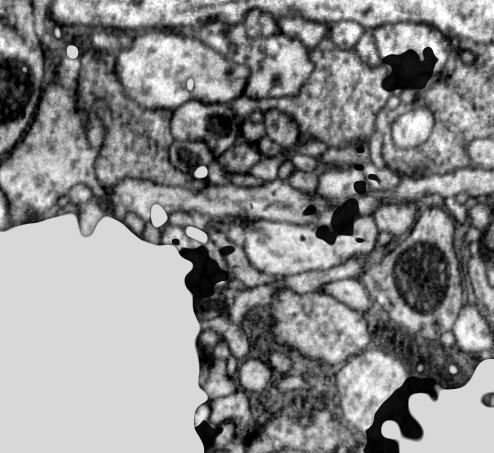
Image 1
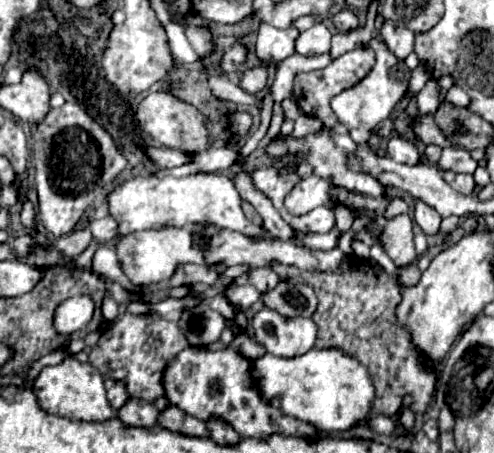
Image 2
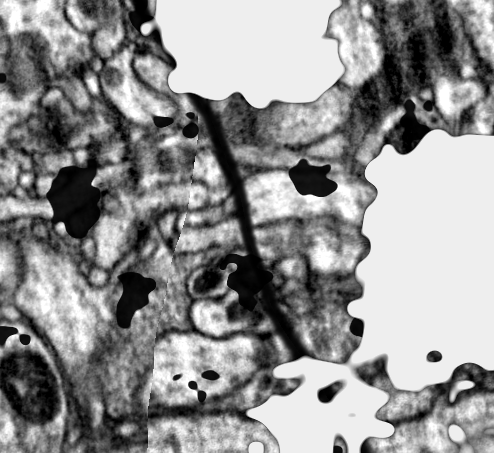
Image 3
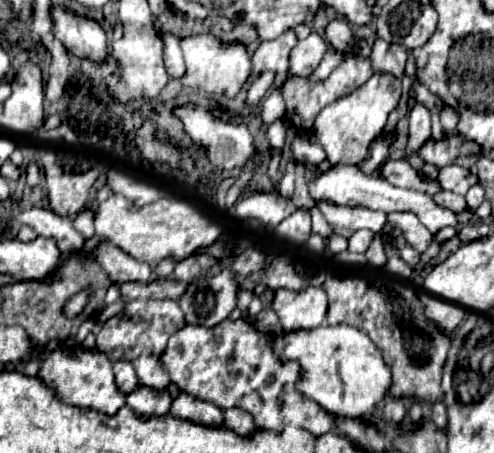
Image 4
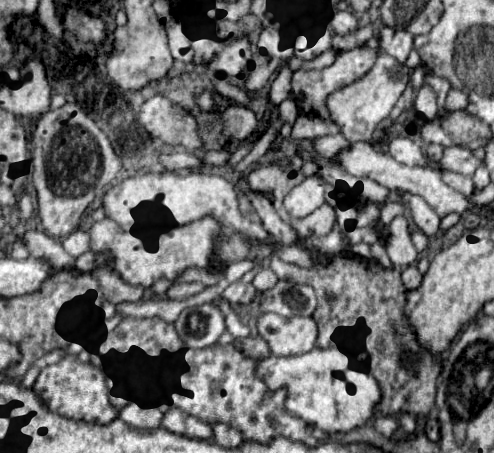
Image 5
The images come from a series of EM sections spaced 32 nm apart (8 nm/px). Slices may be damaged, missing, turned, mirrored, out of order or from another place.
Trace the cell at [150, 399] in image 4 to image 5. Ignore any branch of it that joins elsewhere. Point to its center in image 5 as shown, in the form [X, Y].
[136, 415]

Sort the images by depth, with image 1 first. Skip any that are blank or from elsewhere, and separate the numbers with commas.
1, 3, 2, 5, 4

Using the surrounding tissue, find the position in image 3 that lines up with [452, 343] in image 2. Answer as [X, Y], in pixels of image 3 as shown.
[53, 348]

